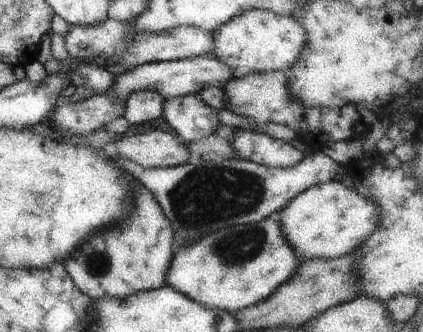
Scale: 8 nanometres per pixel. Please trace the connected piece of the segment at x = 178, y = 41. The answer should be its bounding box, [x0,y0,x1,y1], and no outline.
[63,16,214,70]

